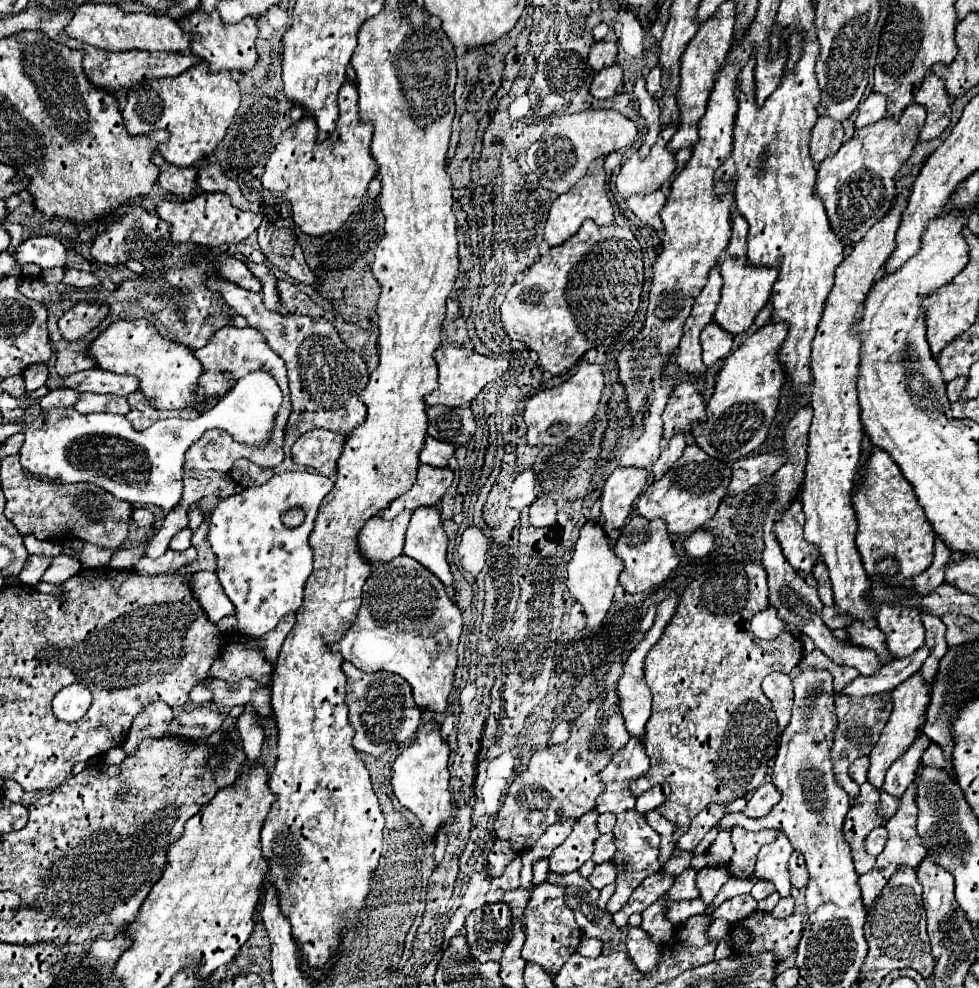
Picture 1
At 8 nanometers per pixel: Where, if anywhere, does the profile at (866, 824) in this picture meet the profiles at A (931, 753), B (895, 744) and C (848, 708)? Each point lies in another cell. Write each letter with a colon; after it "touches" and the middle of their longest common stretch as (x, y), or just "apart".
A: apart
B: touches (873, 785)
C: touches (858, 794)

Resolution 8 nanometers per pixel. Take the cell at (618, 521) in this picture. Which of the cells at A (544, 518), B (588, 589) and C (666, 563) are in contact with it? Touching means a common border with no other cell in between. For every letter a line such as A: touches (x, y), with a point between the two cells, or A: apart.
A: apart
B: touches (603, 529)
C: touches (626, 520)

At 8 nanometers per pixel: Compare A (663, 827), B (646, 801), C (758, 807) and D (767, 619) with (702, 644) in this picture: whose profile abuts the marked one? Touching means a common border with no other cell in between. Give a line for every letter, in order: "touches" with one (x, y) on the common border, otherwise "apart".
A: touches (670, 821)
B: touches (655, 785)
C: touches (757, 787)
D: touches (761, 637)

